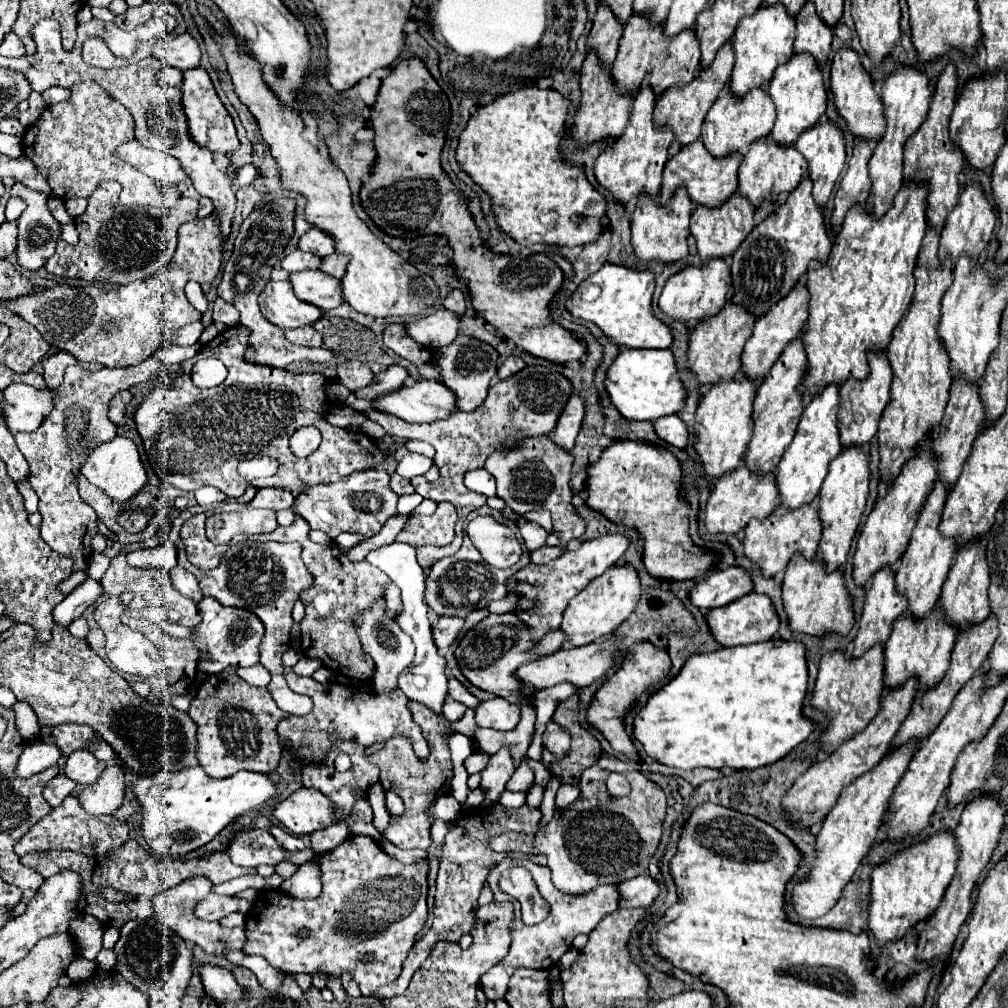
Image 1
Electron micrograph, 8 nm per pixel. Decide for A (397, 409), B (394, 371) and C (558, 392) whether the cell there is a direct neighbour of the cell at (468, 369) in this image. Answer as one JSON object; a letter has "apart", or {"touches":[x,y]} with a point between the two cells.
{"A":{"touches":[452,393]},"B":"apart","C":{"touches":[478,406]}}

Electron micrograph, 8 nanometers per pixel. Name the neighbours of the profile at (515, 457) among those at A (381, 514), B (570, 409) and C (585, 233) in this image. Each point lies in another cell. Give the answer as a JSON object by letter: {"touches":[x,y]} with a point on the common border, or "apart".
{"A":"apart","B":{"touches":[556,444]},"C":"apart"}

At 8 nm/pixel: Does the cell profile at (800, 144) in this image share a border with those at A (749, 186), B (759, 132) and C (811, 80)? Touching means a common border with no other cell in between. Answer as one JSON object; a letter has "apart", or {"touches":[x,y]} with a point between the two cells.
{"A":{"touches":[802,157]},"B":"apart","C":{"touches":[805,131]}}

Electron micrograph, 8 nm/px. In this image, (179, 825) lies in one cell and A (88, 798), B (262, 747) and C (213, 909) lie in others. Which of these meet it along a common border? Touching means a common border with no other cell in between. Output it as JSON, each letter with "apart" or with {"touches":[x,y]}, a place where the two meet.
{"A":{"touches":[125,775]},"B":{"touches":[230,775]},"C":"apart"}

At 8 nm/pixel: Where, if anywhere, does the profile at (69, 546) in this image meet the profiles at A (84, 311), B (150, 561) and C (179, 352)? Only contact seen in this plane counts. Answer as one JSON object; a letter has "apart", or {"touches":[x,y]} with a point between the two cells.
{"A":{"touches":[127,365]},"B":"apart","C":{"touches":[157,359]}}

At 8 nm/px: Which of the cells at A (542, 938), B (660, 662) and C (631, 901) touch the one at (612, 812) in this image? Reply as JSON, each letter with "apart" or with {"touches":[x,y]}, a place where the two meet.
{"A":{"touches":[571,893]},"B":{"touches":[623,757]},"C":{"touches":[631,877]}}

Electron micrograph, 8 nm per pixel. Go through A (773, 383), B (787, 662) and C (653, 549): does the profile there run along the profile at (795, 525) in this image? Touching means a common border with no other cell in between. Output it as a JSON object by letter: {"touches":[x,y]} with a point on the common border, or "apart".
{"A":"apart","B":"apart","C":"apart"}

